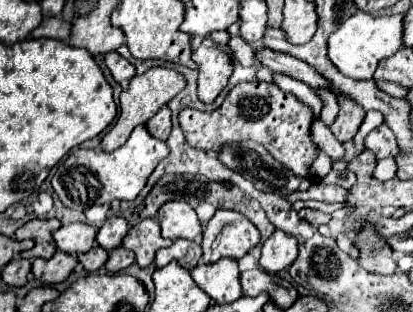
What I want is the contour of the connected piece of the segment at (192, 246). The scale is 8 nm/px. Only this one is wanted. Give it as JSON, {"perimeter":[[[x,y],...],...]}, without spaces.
{"perimeter":[[[176,239],[170,247],[166,249],[158,249],[156,251],[156,259],[154,265],[160,269],[164,265],[168,265],[172,259],[176,259],[178,263],[182,263],[182,267],[186,269],[194,269],[198,259],[200,259],[200,245],[194,241],[186,241],[186,239]]]}

